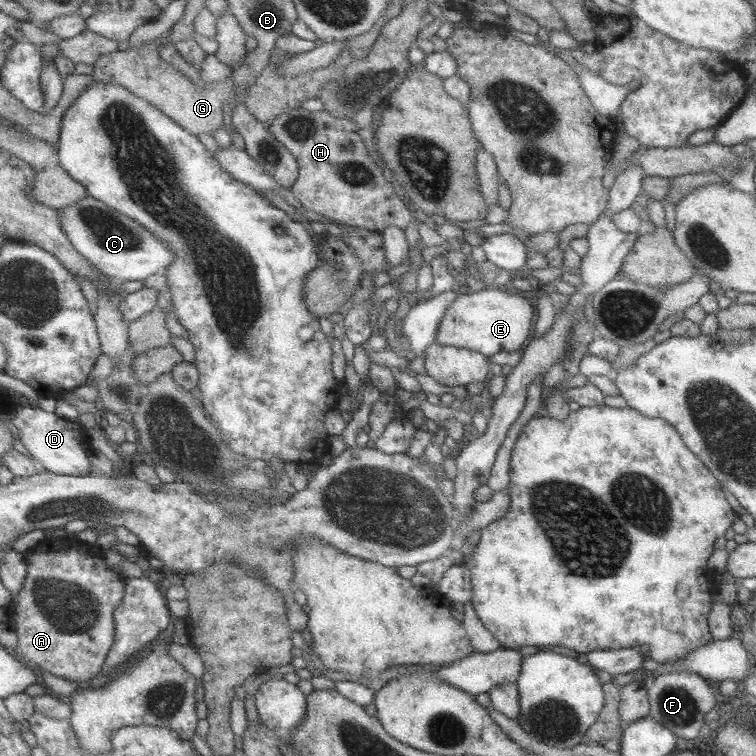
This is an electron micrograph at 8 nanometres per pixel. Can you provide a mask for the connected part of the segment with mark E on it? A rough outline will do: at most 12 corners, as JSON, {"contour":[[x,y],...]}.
{"contour":[[495,286],[458,295],[434,342],[521,351],[532,295]]}

